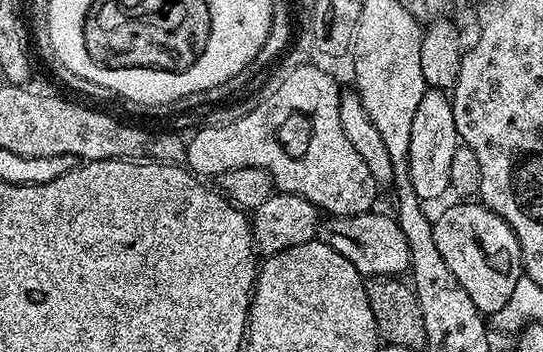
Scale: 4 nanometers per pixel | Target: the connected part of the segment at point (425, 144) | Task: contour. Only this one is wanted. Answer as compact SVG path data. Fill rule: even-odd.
M429 89L423 95L423 103L415 110L409 148L409 178L422 203L430 203L450 192L451 158L455 156L458 144L452 100L442 90Z

